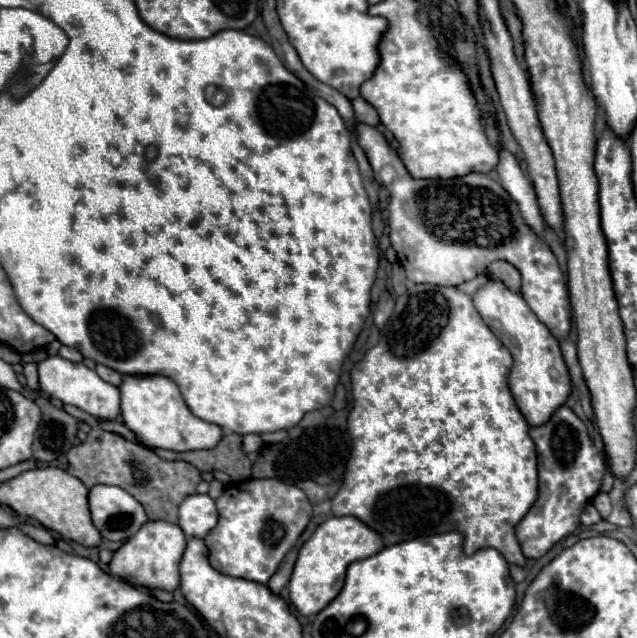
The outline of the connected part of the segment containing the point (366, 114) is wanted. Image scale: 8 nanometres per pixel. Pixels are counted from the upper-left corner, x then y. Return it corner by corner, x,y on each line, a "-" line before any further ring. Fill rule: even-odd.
357,97
357,99
353,99
351,103
353,103
353,109
355,109
357,121
361,121
361,123
365,123
365,125
373,125
373,127
379,125
379,115
377,115
375,107
369,105
363,97

